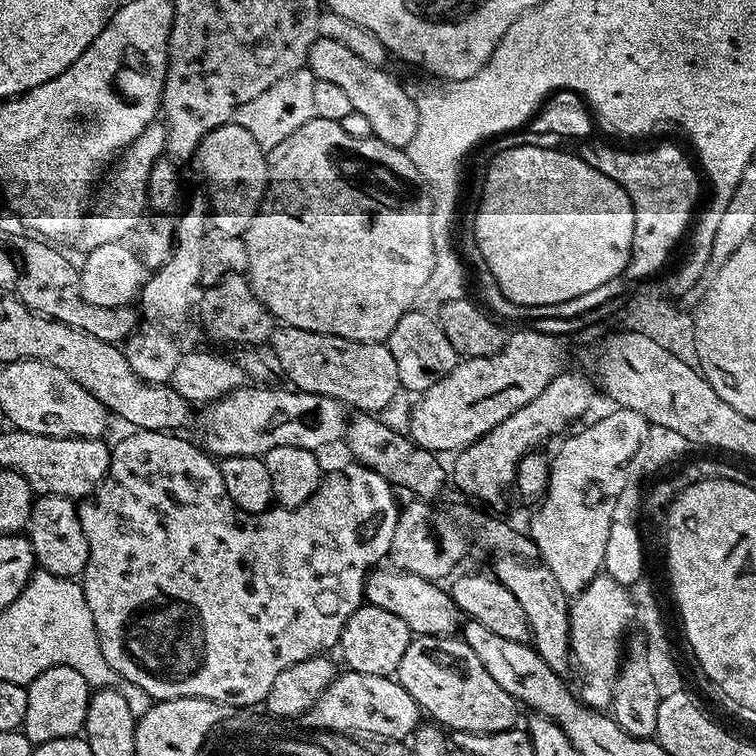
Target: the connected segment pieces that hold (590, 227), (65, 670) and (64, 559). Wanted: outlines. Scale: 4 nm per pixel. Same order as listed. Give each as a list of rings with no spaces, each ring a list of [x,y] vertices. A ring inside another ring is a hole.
[[[520,144],[493,158],[484,176],[484,193],[476,212],[474,248],[486,266],[490,266],[490,274],[494,274],[494,282],[498,282],[502,294],[514,303],[550,306],[590,294],[604,283],[625,275],[633,242],[634,210],[626,190],[587,164],[583,155],[543,148],[540,144]]]
[[[54,666],[42,670],[38,678],[34,678],[26,685],[26,718],[22,729],[24,737],[33,744],[45,744],[54,738],[75,736],[83,729],[90,686],[78,670],[70,666]]]
[[[36,496],[32,501],[26,535],[32,553],[36,555],[36,563],[43,571],[69,578],[79,577],[83,573],[88,561],[88,543],[86,534],[82,534],[77,501],[68,496]]]

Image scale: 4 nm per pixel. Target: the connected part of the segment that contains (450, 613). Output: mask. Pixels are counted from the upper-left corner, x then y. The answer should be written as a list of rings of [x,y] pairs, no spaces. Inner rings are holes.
[[[373,570],[364,581],[364,599],[367,603],[378,606],[382,610],[390,610],[390,614],[398,614],[402,622],[416,636],[447,636],[457,631],[458,609],[447,591],[440,589],[439,583],[420,577],[418,573],[387,570]]]

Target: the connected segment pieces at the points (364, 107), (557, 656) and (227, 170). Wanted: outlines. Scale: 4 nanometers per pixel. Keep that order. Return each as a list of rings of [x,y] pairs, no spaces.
[[[324,37],[317,39],[311,47],[307,65],[317,79],[334,82],[350,94],[353,111],[365,114],[377,139],[396,148],[405,149],[417,136],[419,103],[414,96],[412,98],[408,94],[401,82],[388,72],[389,69],[368,63],[344,44]]]
[[[507,554],[497,555],[494,561],[496,580],[502,582],[502,586],[506,586],[510,594],[514,594],[518,606],[522,608],[522,614],[526,614],[532,647],[544,659],[546,666],[550,666],[550,670],[567,673],[567,668],[568,671],[570,668],[569,597],[564,594],[562,587],[558,586],[557,579],[543,563],[529,562]]]
[[[234,122],[218,126],[200,144],[198,161],[204,171],[204,184],[210,205],[210,224],[219,235],[244,236],[268,190],[268,157],[254,142],[254,134]]]

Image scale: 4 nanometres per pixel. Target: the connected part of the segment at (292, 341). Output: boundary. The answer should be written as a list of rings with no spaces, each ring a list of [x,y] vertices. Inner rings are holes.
[[[285,327],[275,339],[276,356],[284,367],[284,372],[293,380],[295,387],[302,392],[313,392],[315,396],[329,396],[340,401],[349,409],[361,413],[380,414],[384,407],[401,391],[398,378],[398,362],[391,347],[384,342],[371,340],[351,340],[341,336],[331,336],[321,332],[311,332],[301,328]]]

